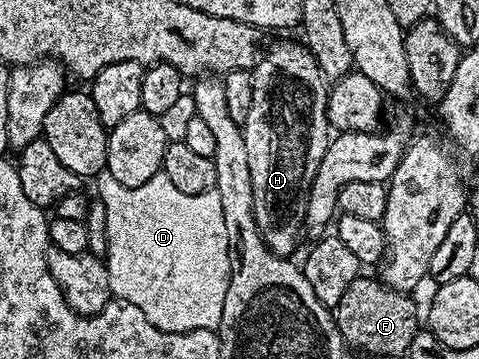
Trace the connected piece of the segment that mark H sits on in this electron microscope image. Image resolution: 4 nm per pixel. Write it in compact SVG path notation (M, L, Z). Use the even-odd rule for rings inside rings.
M283 39L280 43L275 43L271 48L262 52L261 58L251 68L251 80L253 81L253 105L249 105L249 113L247 120L241 126L243 128L243 136L245 137L245 150L249 156L249 173L253 180L253 213L257 221L257 229L261 233L261 237L265 241L265 245L275 255L284 257L294 256L295 246L299 243L299 234L302 236L305 231L303 218L307 212L307 198L311 192L313 185L313 177L317 177L317 165L321 165L321 157L325 157L325 149L329 142L329 124L327 121L327 92L328 84L325 82L325 76L319 69L319 63L311 56L311 52L307 50L302 42L290 43L289 40Z

